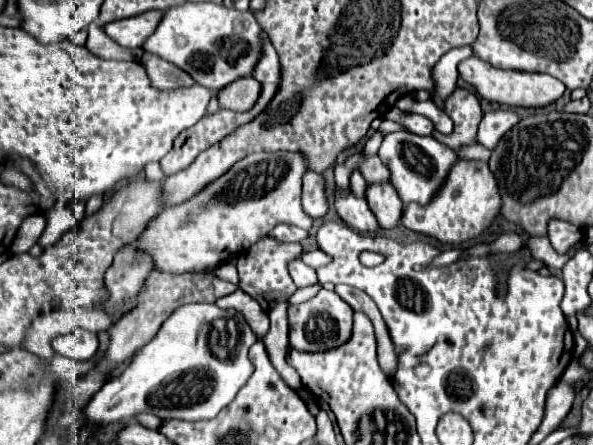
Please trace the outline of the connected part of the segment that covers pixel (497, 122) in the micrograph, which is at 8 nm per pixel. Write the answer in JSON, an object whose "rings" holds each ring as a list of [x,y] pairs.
{"rings":[[[493,110],[487,112],[479,124],[479,144],[487,148],[495,148],[495,144],[501,140],[501,136],[511,130],[519,122],[519,116],[509,110]]]}

